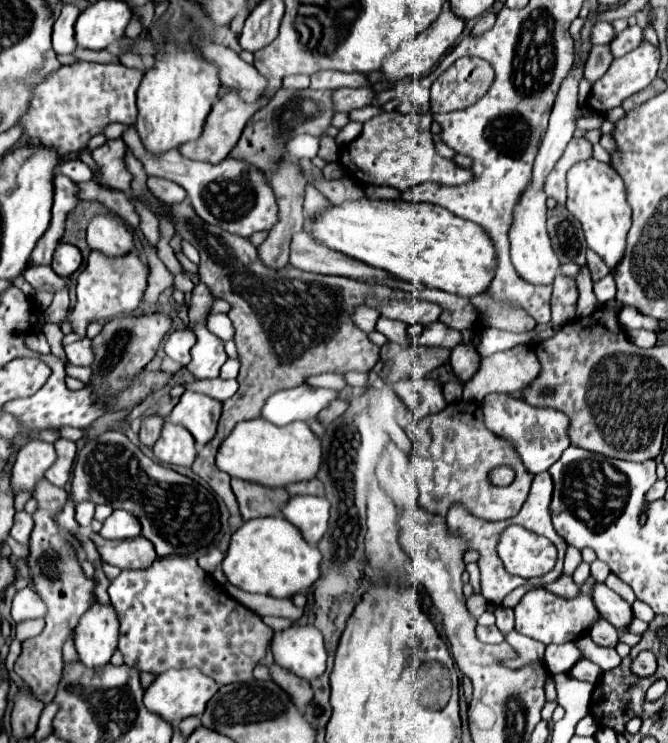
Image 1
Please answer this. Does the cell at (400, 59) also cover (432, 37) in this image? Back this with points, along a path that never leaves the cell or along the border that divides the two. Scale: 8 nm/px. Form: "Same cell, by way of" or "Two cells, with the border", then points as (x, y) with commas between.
Same cell, by way of (423, 44)

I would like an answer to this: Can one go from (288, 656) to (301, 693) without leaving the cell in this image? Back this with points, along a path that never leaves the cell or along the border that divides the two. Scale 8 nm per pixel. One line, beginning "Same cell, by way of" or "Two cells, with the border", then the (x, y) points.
Two cells, with the border (272, 662), (276, 662), (280, 667), (312, 683)

